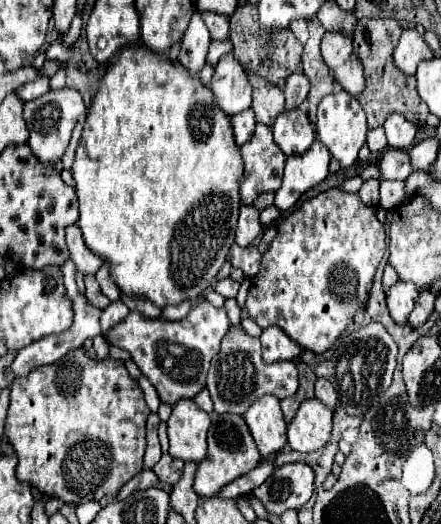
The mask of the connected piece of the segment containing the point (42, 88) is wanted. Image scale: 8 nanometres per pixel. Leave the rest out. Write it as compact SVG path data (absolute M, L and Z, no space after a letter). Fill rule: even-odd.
M42 77L42 79L38 79L38 81L28 81L22 89L16 89L16 93L18 93L18 97L22 99L22 101L32 101L32 99L36 99L36 97L40 97L40 95L44 95L50 87L48 87L48 77Z

